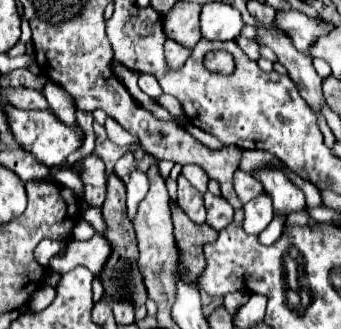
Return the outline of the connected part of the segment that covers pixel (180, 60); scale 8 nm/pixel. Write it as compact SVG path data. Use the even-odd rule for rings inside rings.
M166 40L164 50L166 50L166 60L168 60L168 66L170 66L170 68L174 68L174 70L182 68L182 66L184 66L184 62L188 60L190 52L192 52L190 48L184 48L182 44L176 44L174 40Z

